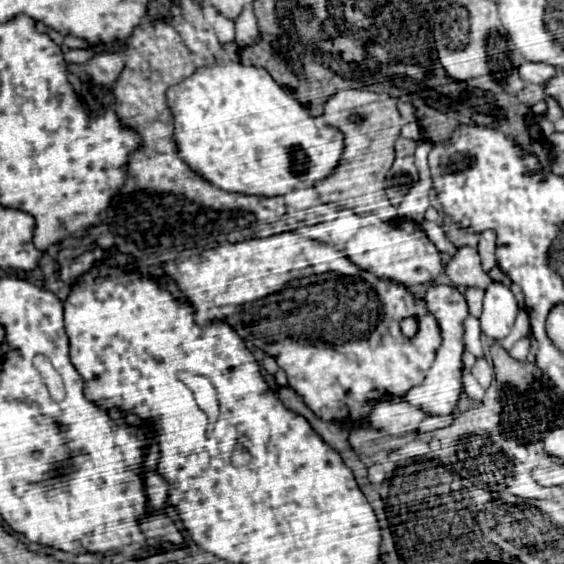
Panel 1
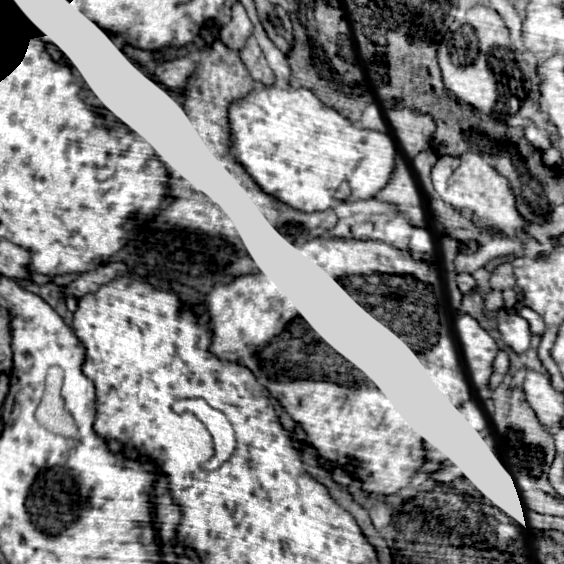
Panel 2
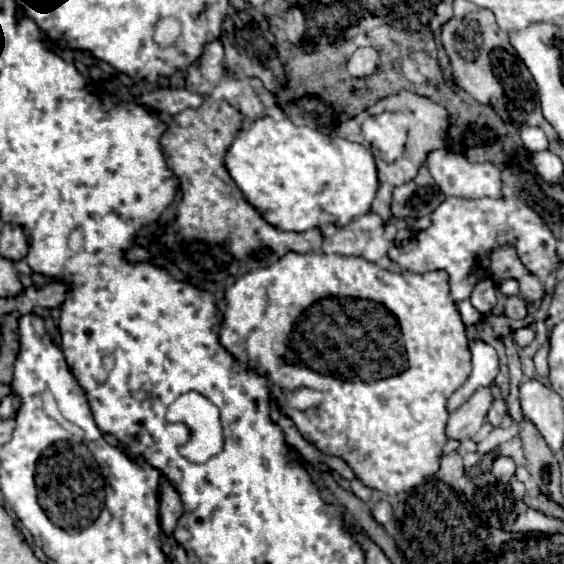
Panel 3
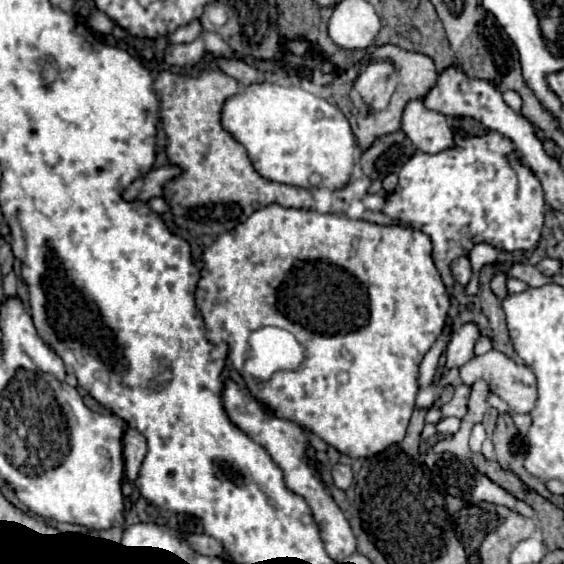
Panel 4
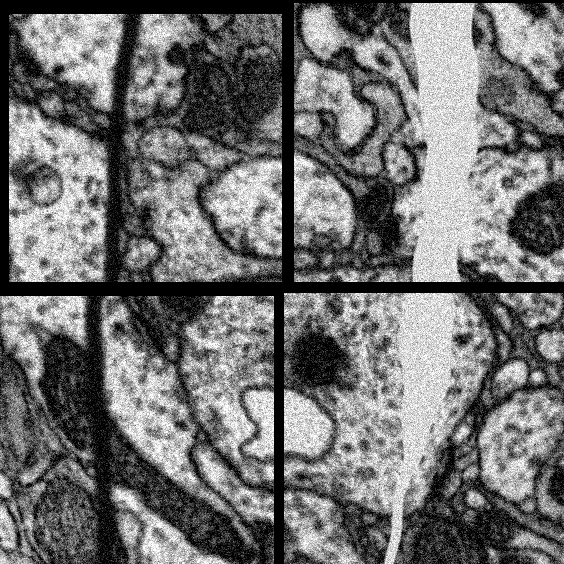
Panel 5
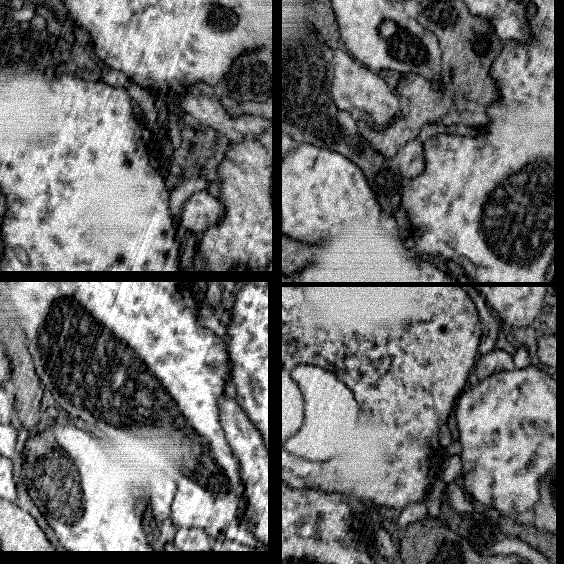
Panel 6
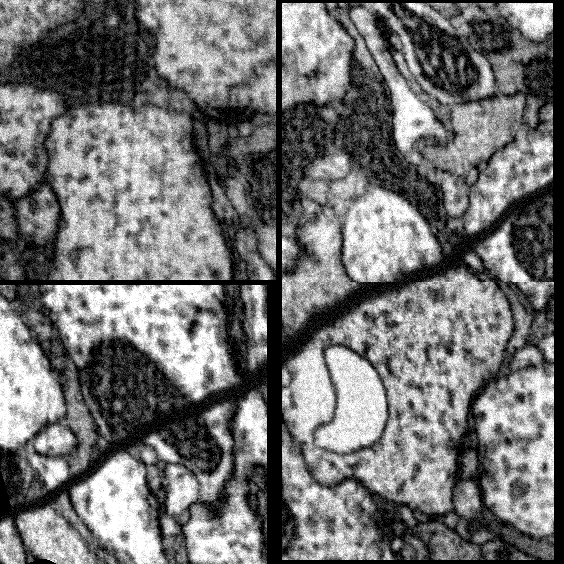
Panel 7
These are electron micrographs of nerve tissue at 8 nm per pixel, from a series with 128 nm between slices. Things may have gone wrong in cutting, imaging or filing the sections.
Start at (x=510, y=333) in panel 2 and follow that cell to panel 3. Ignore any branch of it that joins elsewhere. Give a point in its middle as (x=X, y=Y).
(x=523, y=336)

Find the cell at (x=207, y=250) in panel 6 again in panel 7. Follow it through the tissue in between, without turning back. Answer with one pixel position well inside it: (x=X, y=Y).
(x=323, y=284)

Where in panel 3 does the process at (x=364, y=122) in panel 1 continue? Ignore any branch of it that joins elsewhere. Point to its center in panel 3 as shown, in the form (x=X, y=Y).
(x=430, y=123)

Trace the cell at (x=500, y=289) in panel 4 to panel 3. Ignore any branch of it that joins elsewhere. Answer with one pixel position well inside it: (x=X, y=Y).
(x=515, y=309)

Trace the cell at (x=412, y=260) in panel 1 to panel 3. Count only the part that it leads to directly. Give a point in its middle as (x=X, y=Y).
(x=463, y=233)

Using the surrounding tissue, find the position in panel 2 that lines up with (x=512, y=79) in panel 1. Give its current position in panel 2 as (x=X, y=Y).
(x=524, y=104)

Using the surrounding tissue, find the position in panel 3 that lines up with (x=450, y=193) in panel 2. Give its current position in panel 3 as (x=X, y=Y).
(x=460, y=195)

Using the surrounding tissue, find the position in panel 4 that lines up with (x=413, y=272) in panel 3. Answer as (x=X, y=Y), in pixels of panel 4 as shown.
(x=388, y=231)

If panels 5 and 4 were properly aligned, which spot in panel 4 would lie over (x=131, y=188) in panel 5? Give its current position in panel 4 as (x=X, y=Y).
(x=170, y=105)

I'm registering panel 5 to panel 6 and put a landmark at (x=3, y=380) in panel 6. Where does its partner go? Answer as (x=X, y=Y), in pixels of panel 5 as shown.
(x=8, y=434)

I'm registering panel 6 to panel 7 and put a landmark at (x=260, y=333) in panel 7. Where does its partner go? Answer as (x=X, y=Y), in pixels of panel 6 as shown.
(x=208, y=289)

